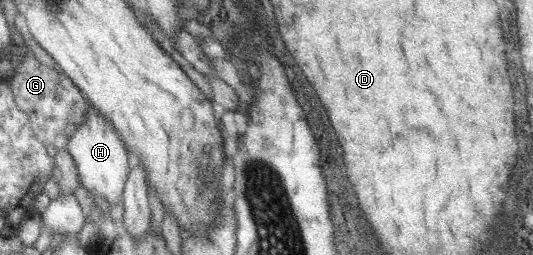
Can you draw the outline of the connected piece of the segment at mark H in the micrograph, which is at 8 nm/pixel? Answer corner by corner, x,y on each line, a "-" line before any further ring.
92,104
86,123
73,136
68,149
77,163
80,184
92,194
102,196
110,206
124,202
124,190
132,171
133,160
116,128

